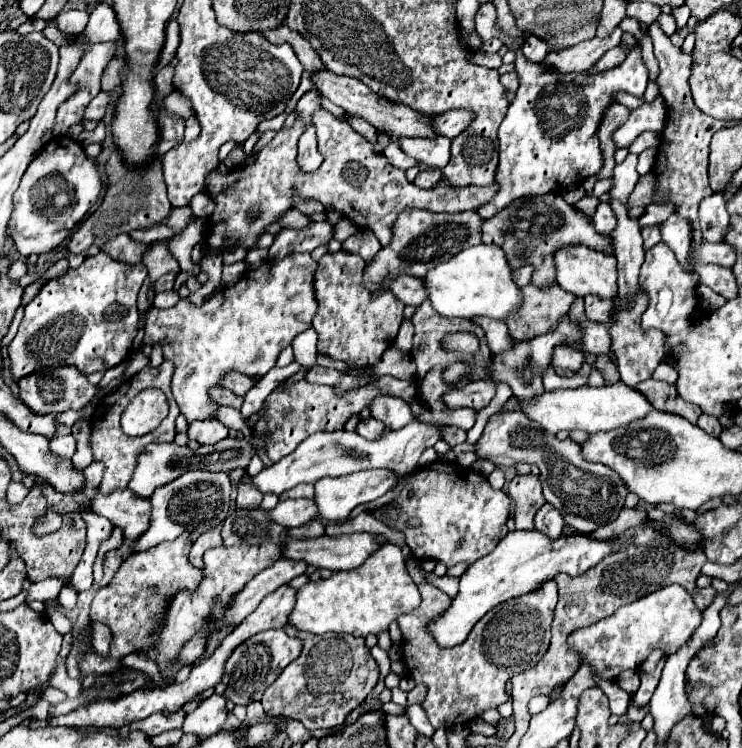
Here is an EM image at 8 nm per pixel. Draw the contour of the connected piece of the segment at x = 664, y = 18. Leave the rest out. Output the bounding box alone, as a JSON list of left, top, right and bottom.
[658,13,676,35]

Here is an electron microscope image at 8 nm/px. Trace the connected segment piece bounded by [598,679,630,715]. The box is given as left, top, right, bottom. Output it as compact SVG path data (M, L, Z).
M598 679L598 685L606 693L606 697L610 699L610 711L614 715L624 715L628 709L628 703L630 703L630 695L626 691L622 691L616 681Z

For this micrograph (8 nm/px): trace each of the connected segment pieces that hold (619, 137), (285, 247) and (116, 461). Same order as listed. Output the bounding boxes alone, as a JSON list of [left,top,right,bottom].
[[614,97,666,147],[268,223,332,261],[90,361,180,493]]

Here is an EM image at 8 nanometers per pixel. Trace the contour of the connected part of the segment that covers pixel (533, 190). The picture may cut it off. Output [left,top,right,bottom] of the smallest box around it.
[478,47,648,219]

